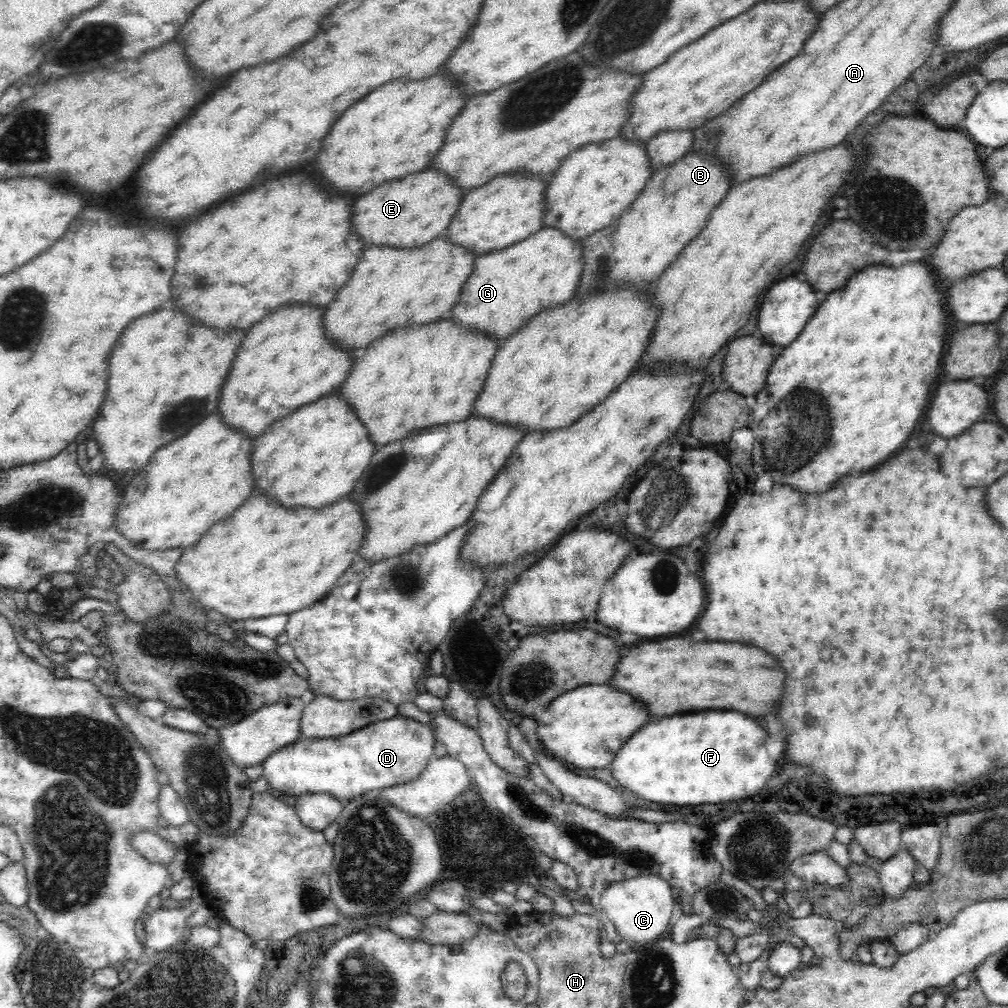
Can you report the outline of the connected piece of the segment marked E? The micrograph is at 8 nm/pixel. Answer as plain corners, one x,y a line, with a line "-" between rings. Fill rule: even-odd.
427,170
430,172
384,184
354,202
354,232
366,240
366,246
390,244
398,249
417,249
444,235
466,192
440,171

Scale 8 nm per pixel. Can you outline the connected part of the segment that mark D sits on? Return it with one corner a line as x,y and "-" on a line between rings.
398,715
391,717
390,720
379,721
366,728
358,729
346,736
324,740
298,738
292,744
271,752
270,756
263,760
262,766
269,788
292,801
306,793
324,793
346,804
370,790
380,791
394,785
406,784
420,776
428,761
434,756
434,744
432,729
417,720

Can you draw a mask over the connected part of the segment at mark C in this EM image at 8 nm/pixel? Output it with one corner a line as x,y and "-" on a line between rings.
654,874
606,884
601,896
602,912
614,925
620,942
634,948
652,945
669,933
668,921
672,918
674,903
670,885

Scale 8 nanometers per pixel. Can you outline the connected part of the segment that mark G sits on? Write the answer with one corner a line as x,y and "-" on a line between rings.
546,226
510,248
478,255
450,316
454,316
458,324
482,328
482,332
490,332
490,336
504,340
518,332
536,312
542,312
542,308
564,304
572,298
584,266
582,252
584,244
581,241
574,241
561,229

